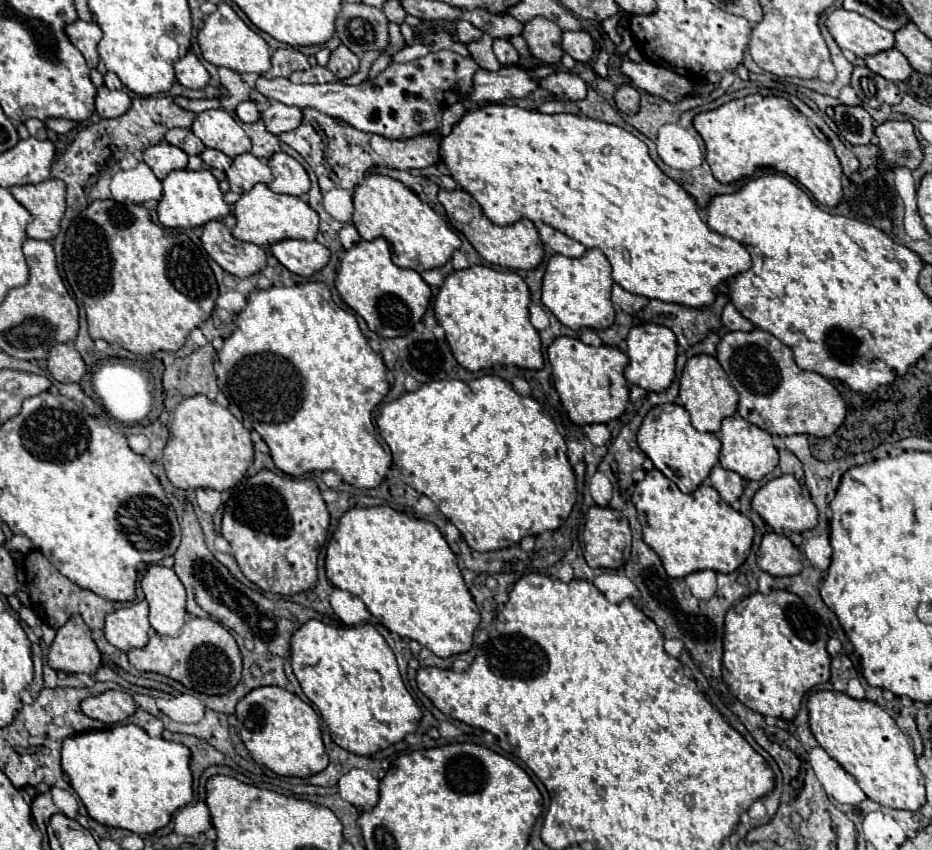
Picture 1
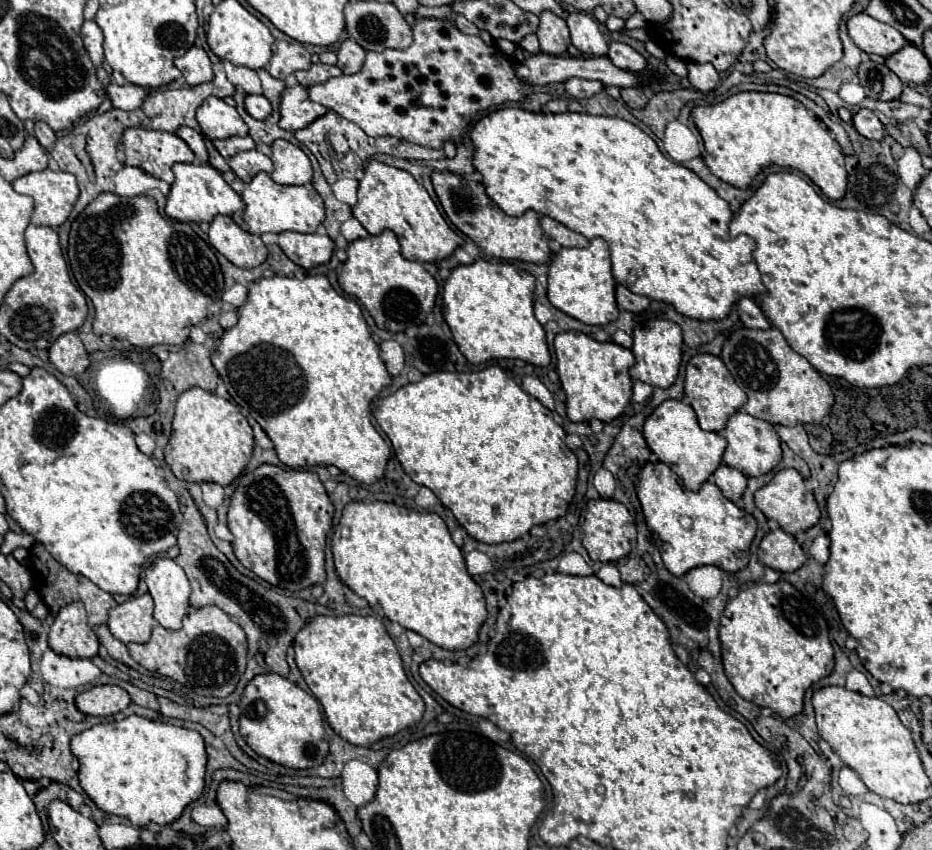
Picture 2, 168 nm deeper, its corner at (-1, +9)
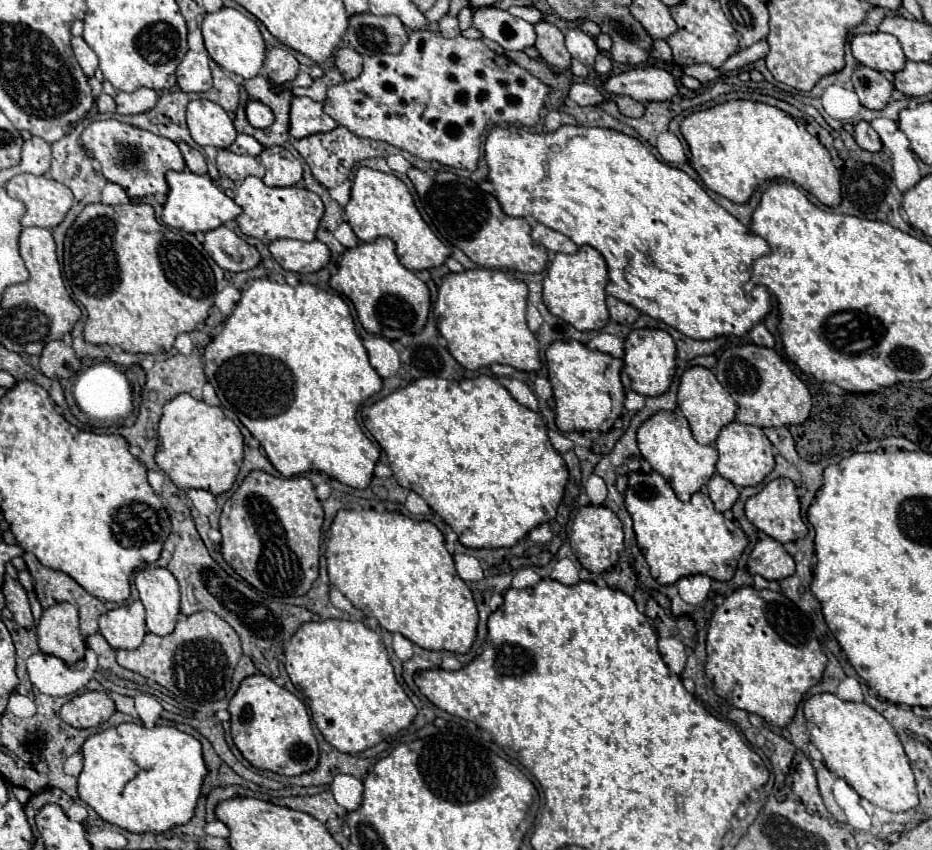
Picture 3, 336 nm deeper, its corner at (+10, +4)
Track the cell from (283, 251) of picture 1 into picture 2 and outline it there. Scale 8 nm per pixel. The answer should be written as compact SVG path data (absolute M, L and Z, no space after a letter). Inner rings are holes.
M285 231L279 235L279 247L293 263L301 265L303 269L311 269L331 259L335 243L329 235L321 233L305 235L305 233Z

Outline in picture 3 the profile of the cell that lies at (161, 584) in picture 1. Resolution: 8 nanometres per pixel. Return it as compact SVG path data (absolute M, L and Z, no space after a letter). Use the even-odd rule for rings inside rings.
M144 568L134 584L146 608L146 626L156 636L168 636L180 614L180 590L176 578L166 568Z

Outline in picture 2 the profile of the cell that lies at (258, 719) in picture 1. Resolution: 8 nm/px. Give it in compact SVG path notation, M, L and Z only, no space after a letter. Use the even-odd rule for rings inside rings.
M277 673L255 675L245 687L239 707L239 733L257 755L293 769L319 767L325 761L329 745L323 729L321 705L311 693L303 691L299 685Z

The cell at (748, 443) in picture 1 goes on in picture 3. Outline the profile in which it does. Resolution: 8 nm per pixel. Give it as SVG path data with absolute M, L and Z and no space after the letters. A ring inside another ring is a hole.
M730 422L722 428L722 432L716 438L716 450L718 450L718 464L716 472L730 480L734 486L756 486L760 484L774 468L774 450L764 434L762 428L742 424L742 422Z

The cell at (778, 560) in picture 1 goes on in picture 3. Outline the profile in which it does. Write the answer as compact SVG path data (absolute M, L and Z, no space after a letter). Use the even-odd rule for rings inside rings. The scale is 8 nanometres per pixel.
M762 538L748 556L748 572L760 574L766 580L782 580L794 574L794 560L774 538Z

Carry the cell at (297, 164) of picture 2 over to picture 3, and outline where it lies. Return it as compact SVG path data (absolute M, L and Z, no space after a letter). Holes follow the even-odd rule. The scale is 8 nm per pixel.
M282 146L264 148L262 154L258 156L258 162L266 168L266 176L262 178L266 186L296 186L302 180L302 164L300 164L300 160L296 160L292 156L292 152L282 148Z

